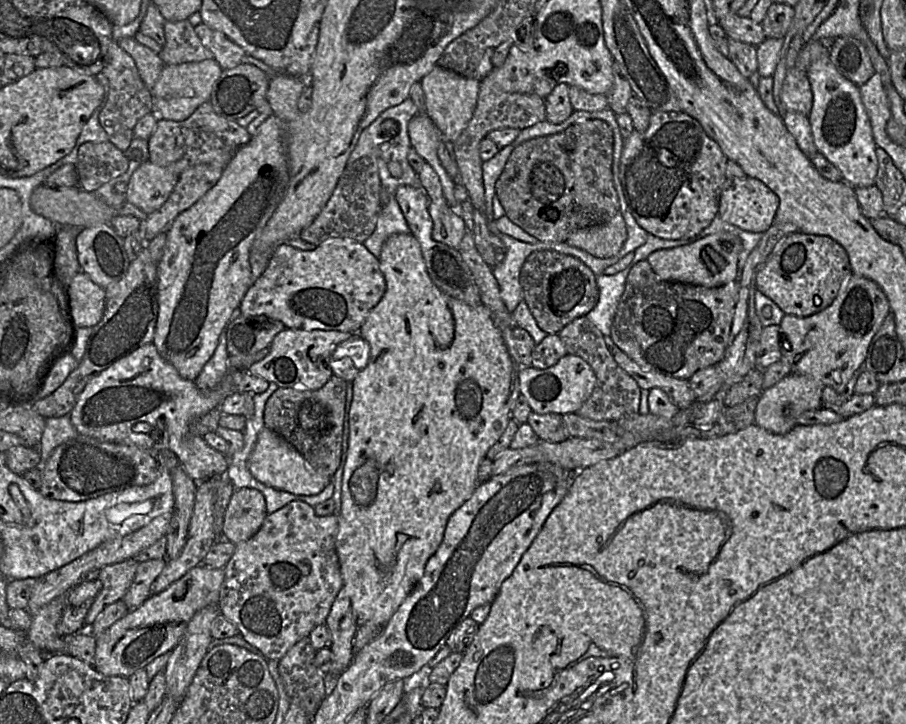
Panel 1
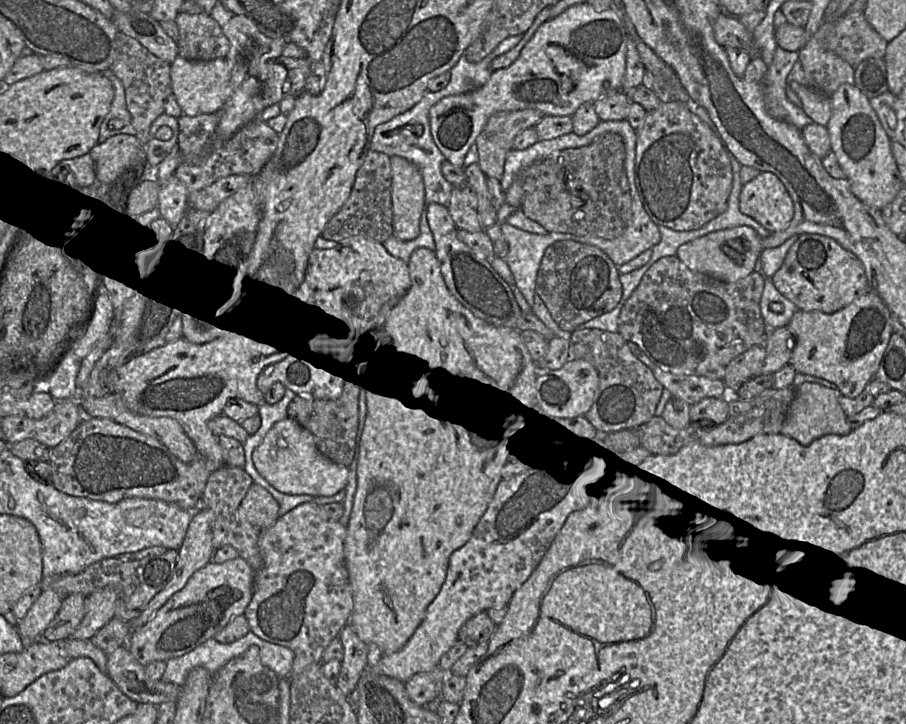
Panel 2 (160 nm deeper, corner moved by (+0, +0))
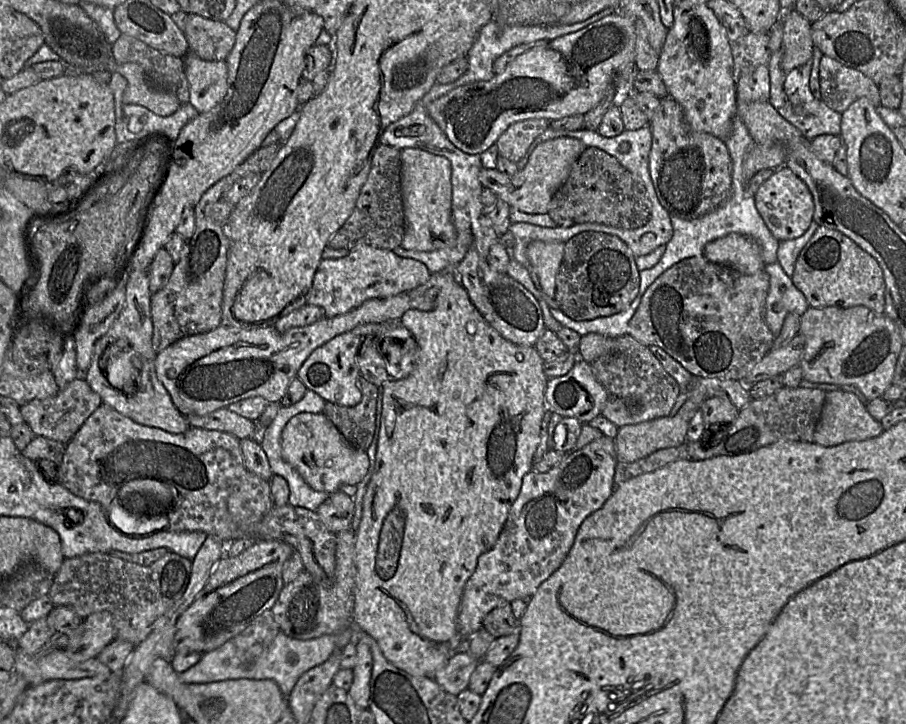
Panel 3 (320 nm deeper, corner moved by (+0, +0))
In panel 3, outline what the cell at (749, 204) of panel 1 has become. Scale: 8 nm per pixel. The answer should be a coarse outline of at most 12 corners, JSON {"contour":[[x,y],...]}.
{"contour":[[788,167],[754,194],[776,239],[802,236],[814,216],[807,185]]}

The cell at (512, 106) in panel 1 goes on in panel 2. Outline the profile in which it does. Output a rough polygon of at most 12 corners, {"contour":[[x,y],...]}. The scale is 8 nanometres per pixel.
{"contour":[[539,110],[497,112],[475,142],[486,177],[501,178],[516,136]]}

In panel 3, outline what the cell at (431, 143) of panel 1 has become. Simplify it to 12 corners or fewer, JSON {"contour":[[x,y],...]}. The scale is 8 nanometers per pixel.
{"contour":[[612,13],[427,107],[480,155],[515,122],[584,115],[635,59]]}

